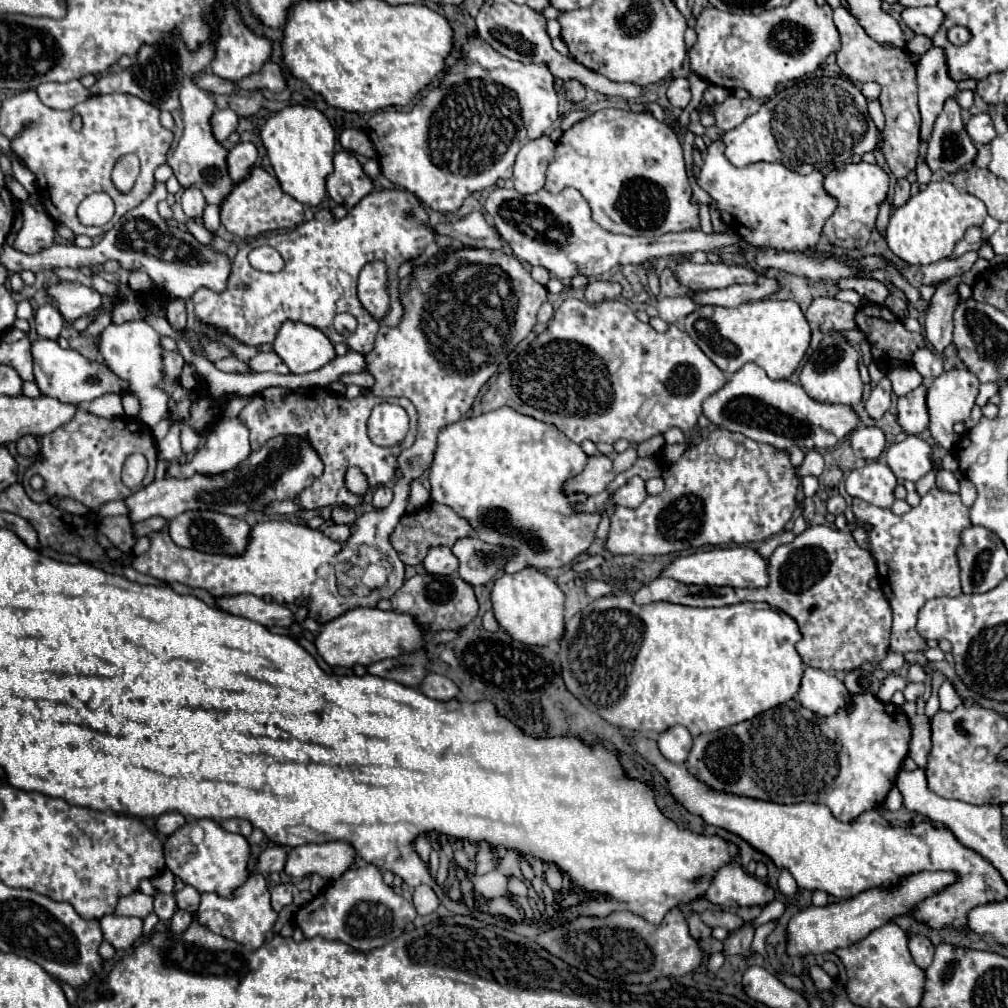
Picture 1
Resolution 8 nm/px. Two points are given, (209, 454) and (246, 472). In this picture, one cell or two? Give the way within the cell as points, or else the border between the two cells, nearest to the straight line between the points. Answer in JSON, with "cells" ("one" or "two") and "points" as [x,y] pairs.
{"cells":"two","points":[[170,476],[188,479],[196,474],[220,475],[236,469],[252,452]]}

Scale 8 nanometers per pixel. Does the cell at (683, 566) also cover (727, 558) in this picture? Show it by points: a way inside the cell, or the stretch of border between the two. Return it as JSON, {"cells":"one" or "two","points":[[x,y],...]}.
{"cells":"one","points":[[699,568],[720,565]]}

